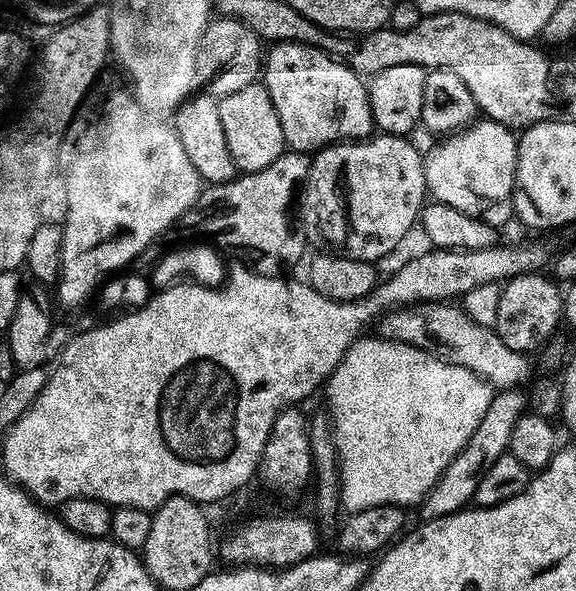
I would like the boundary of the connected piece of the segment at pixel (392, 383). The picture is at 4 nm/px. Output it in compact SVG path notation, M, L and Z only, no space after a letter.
M360 338L349 346L349 350L343 355L343 361L332 370L325 385L327 400L331 403L327 404L334 424L335 442L338 445L339 476L342 480L340 498L342 507L348 513L356 512L357 510L369 510L369 506L385 506L386 504L418 506L422 504L424 498L431 493L435 483L441 478L444 470L457 458L457 454L463 449L465 442L469 442L469 438L473 438L473 430L477 430L478 424L481 423L481 417L485 415L485 410L489 410L489 402L493 395L491 385L475 372L467 370L465 366L450 364L448 360L433 356L420 348L402 344L399 340L367 339Z

